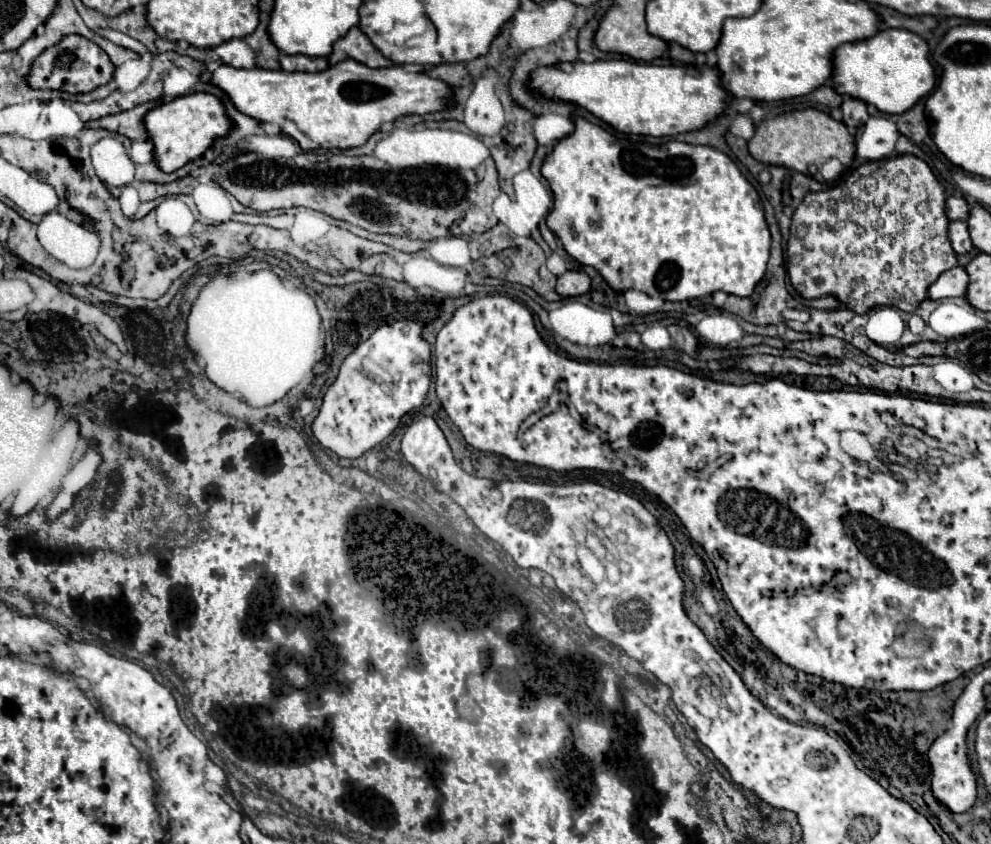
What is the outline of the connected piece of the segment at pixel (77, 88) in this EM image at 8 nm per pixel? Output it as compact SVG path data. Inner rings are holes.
M65 35L55 45L47 47L41 55L35 57L25 81L31 89L57 89L67 91L71 95L79 95L107 85L113 79L113 71L115 65L97 43L89 41L83 35Z

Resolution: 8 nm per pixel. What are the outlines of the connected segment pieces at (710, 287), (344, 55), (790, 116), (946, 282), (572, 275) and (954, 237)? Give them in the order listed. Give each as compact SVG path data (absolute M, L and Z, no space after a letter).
M575 117L575 133L569 137L561 139L553 153L549 153L543 161L541 175L547 179L551 191L553 191L553 211L547 217L549 229L561 239L565 251L577 259L583 265L595 267L603 279L615 289L615 291L627 291L627 289L637 289L647 293L649 297L663 297L665 301L685 301L685 299L699 299L713 295L715 291L725 291L729 295L737 297L749 297L755 289L755 285L761 281L765 275L767 259L769 259L769 245L771 245L771 235L763 217L763 205L759 201L757 191L753 185L741 175L737 165L721 151L713 147L703 147L703 145L689 145L689 143L679 143L679 141L667 141L663 147L655 147L649 143L633 143L629 139L619 139L617 135L581 119Z
M351 27L349 33L345 37L341 37L339 41L333 43L333 53L327 57L329 65L335 65L339 61L345 59L355 59L367 67L389 67L393 65L389 59L385 59L367 39L367 35L363 35L359 31L359 27Z
M803 109L793 113L783 113L773 119L763 119L755 127L755 135L749 139L749 153L753 159L767 165L781 165L821 181L819 167L835 157L845 167L851 165L855 151L855 141L849 135L847 127L841 121L835 121L831 115L819 109Z
M953 267L945 273L939 275L939 279L927 289L927 297L937 301L937 299L947 299L947 297L961 297L967 291L967 273L963 267Z
M565 271L561 277L557 277L557 293L561 297L579 297L589 293L591 281L587 273L583 271Z
M951 221L949 223L949 241L951 241L955 253L967 253L973 247L965 221Z

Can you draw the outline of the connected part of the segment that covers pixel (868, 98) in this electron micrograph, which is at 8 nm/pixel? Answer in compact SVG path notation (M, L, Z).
M879 29L873 37L843 43L833 53L833 89L839 95L849 95L867 105L877 107L881 113L901 113L911 109L923 95L927 95L935 87L935 71L927 59L929 47L927 43L907 29Z

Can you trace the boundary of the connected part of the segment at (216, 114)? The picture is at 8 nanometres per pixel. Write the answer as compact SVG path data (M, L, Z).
M191 93L169 103L161 103L143 117L143 125L153 143L153 159L163 173L173 173L189 161L201 157L213 141L227 135L231 127L223 103L209 93Z

